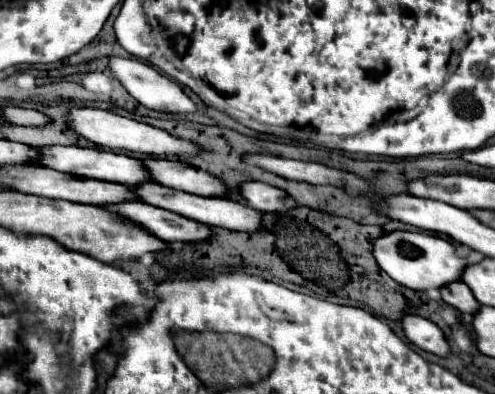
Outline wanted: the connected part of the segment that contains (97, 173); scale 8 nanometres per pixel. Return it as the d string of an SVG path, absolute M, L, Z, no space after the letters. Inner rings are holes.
M47 145L47 147L37 147L37 165L49 167L61 173L85 177L85 179L105 179L113 183L141 183L149 181L145 179L145 171L141 171L141 161L127 157L127 155L117 155L101 149L87 149L87 147L61 147L61 145Z

